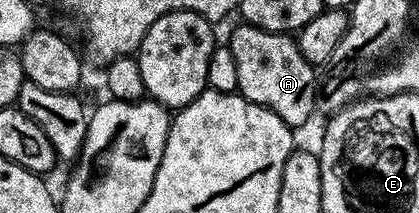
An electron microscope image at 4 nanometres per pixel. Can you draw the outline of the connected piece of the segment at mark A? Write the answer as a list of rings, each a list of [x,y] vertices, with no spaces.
[[[243,22],[237,23],[237,28],[233,30],[232,37],[226,40],[226,46],[230,50],[230,54],[234,54],[234,66],[238,69],[238,92],[239,95],[245,96],[250,102],[254,102],[263,108],[269,108],[274,114],[278,114],[278,118],[282,118],[282,122],[286,122],[288,127],[296,130],[299,129],[299,124],[304,124],[312,116],[312,111],[315,113],[318,108],[318,72],[308,59],[302,54],[299,43],[287,32],[271,32],[270,30],[262,30],[256,28],[253,24]]]

